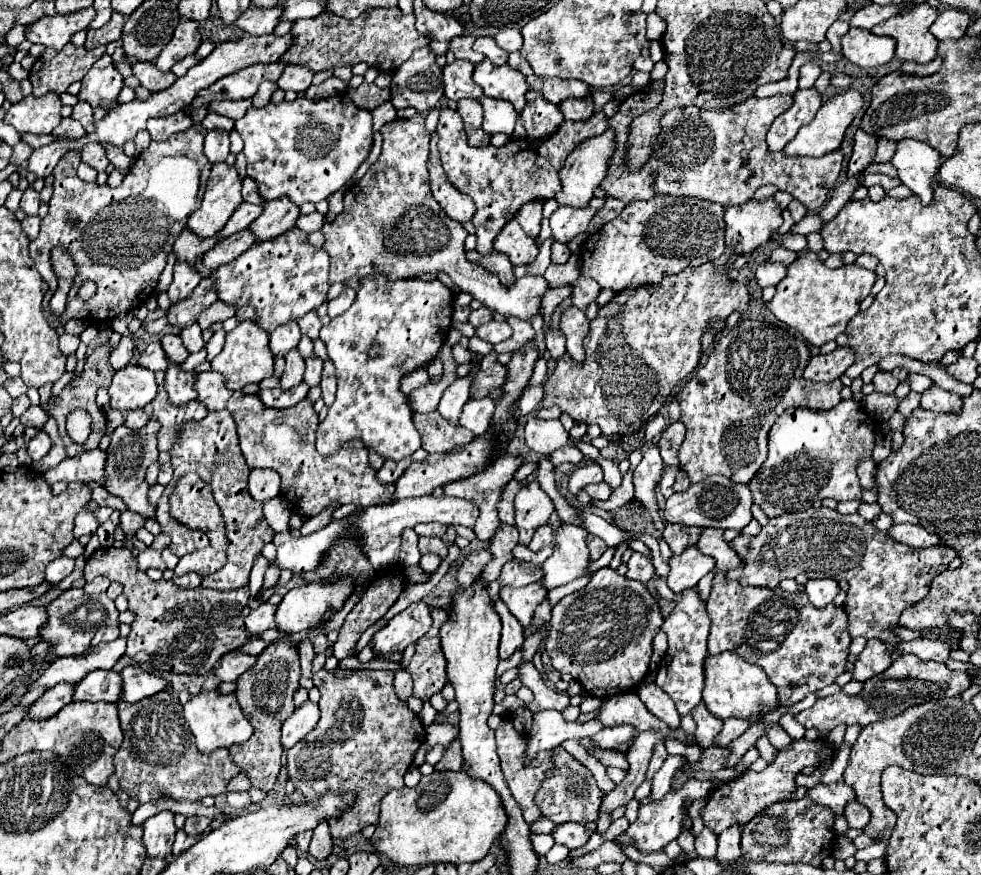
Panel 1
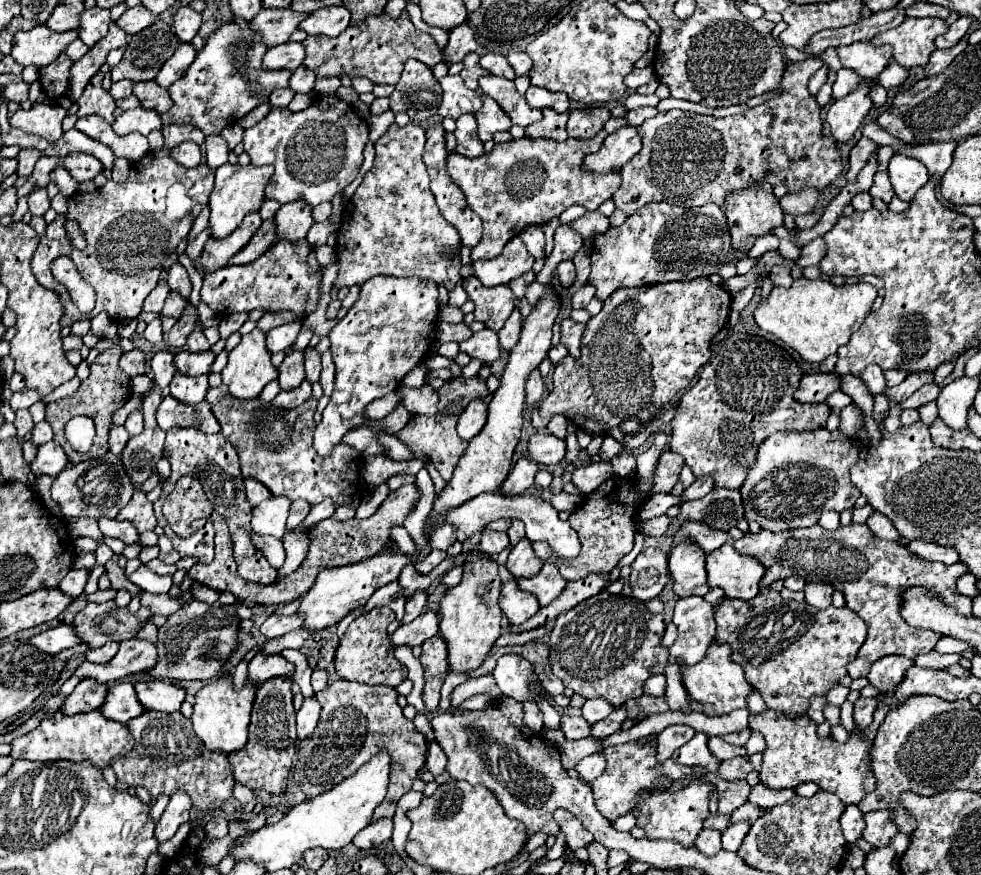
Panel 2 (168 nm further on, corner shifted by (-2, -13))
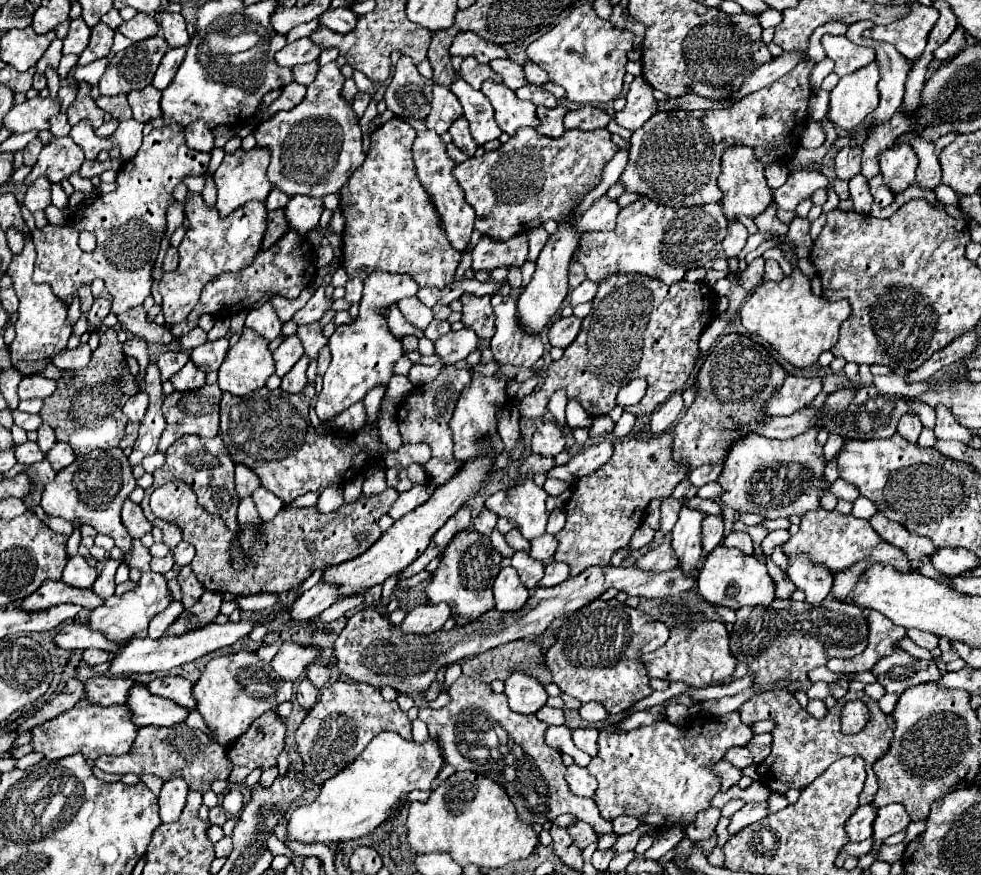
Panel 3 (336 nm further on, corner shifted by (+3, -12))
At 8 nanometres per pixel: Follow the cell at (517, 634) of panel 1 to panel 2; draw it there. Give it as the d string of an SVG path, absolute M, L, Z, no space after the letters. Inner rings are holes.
M520 654L500 656L492 674L494 674L496 684L502 690L502 694L506 694L518 702L534 700L534 694L528 690L528 680L532 676L532 664L524 658L520 658Z

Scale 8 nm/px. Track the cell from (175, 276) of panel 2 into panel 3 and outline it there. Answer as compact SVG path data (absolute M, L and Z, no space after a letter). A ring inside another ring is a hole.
M169 247L165 253L165 261L163 261L163 271L175 271L179 265L179 253L175 247Z

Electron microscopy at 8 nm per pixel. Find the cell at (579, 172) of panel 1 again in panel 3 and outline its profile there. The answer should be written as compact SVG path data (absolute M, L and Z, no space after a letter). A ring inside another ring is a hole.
M641 75L635 77L633 83L629 85L625 99L627 105L621 113L615 115L615 121L629 131L639 129L657 111L657 99L653 97L653 89Z

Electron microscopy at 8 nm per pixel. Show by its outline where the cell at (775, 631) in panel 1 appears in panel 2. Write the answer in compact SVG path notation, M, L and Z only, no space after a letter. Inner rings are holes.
M768 590L758 594L756 598L742 602L736 598L724 596L716 608L716 642L728 644L732 648L732 660L738 664L746 664L744 674L746 680L762 694L766 706L770 710L782 712L788 718L806 716L808 706L814 696L826 696L838 682L846 676L846 666L856 658L858 648L866 640L866 624L862 618L854 614L848 606L844 608L826 608L812 610L806 602L784 600L778 592Z

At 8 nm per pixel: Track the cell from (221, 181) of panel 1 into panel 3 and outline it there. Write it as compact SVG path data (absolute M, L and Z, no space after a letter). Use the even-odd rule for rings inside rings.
M253 147L249 151L237 149L235 153L227 153L223 163L219 165L219 169L213 173L215 185L217 185L217 211L221 217L227 217L231 211L235 211L237 207L257 199L257 201L265 201L269 191L273 189L269 179L267 179L267 167L269 167L269 149L263 147Z

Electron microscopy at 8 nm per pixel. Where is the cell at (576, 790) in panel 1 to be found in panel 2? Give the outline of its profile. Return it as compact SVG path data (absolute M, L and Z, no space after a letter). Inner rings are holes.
M556 810L554 812L554 820L558 822L560 832L566 838L568 848L576 850L576 848L582 848L582 846L586 846L588 842L594 840L592 834L582 826L582 822L572 812L568 812L568 810Z

